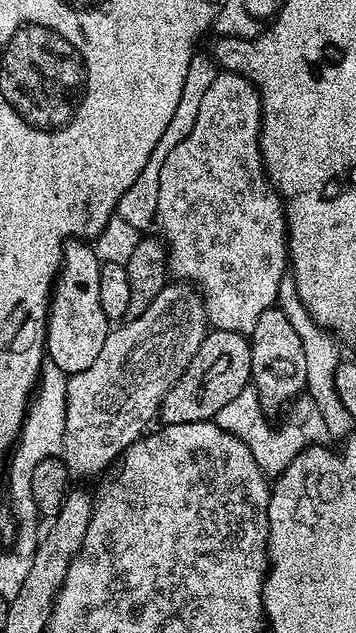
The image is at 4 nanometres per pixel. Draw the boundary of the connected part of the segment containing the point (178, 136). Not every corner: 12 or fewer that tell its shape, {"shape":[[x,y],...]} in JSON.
{"shape":[[189,62],[179,104],[115,214],[139,231],[153,226],[160,170],[191,133],[201,98],[218,74]]}

